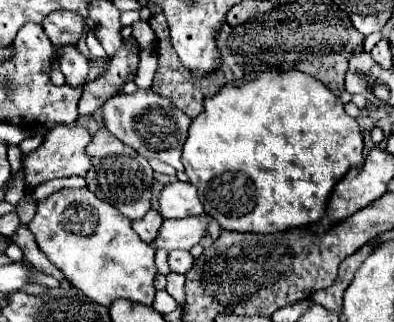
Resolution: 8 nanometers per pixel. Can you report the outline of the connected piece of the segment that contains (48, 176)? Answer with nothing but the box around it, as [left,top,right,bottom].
[22,124,92,190]

